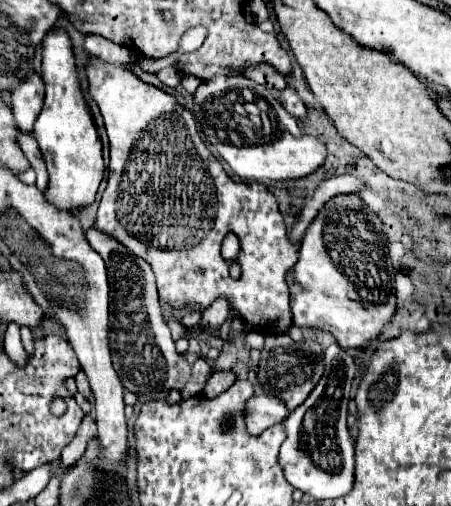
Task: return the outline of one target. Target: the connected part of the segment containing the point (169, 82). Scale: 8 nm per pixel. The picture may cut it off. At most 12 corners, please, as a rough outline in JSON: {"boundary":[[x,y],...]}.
{"boundary":[[174,66],[160,70],[156,76],[164,86],[176,88],[182,76]]}

